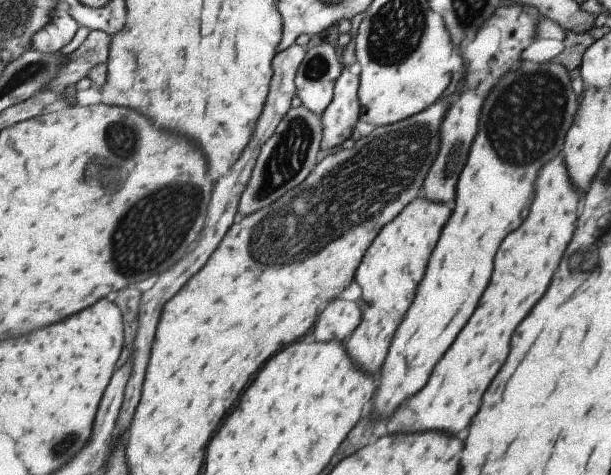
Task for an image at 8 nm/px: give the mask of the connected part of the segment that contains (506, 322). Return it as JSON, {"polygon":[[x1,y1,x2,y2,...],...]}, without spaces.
{"polygon":[[556,155,542,165,534,179,534,199,522,225,504,237,496,255,494,269,478,307,462,327,444,357,434,365,428,383,398,406,388,421,388,433,446,431,458,433,478,412,480,397,492,377,502,367,508,353,508,339,514,327,526,317,530,307,546,291,550,277,570,241,580,208,582,193,575,190,563,157]]}

